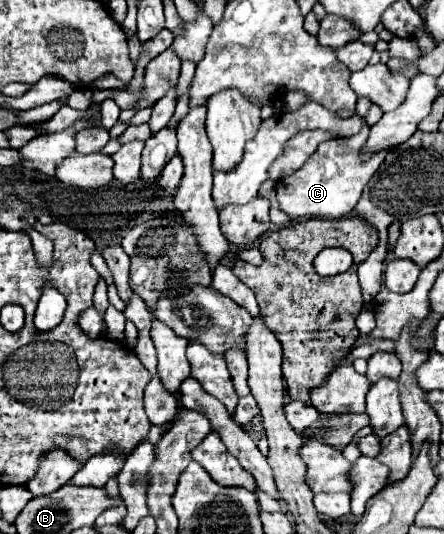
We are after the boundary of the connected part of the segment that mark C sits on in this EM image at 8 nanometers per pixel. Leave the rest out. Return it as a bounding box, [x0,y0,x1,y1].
[276,126,388,220]

